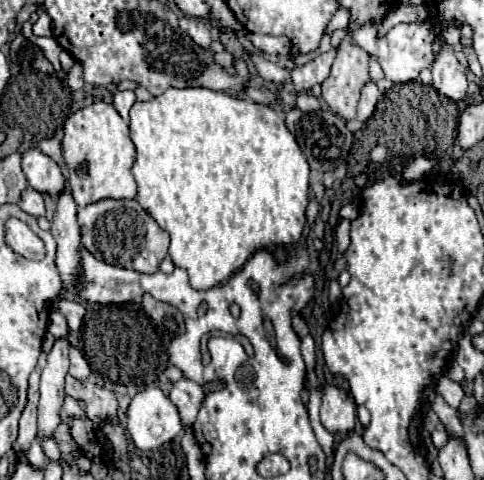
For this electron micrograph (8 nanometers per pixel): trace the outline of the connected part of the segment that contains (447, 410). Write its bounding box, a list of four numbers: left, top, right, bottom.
[431,395,467,450]

